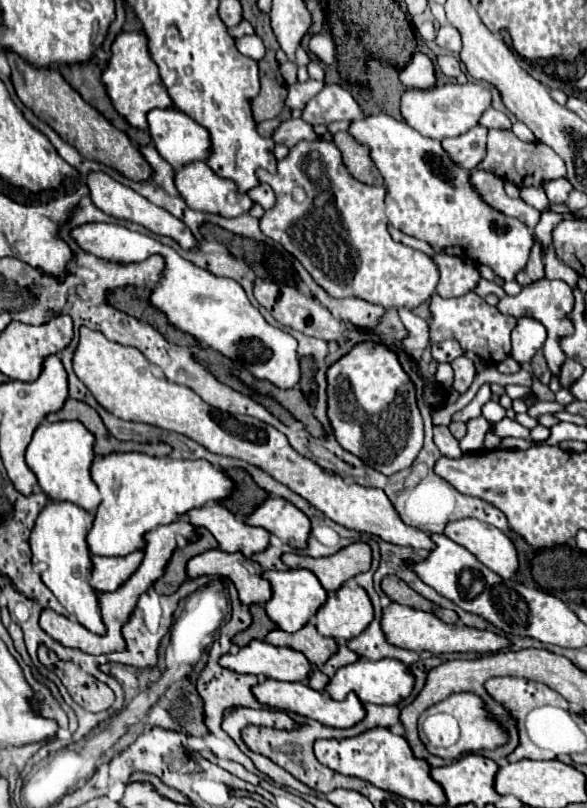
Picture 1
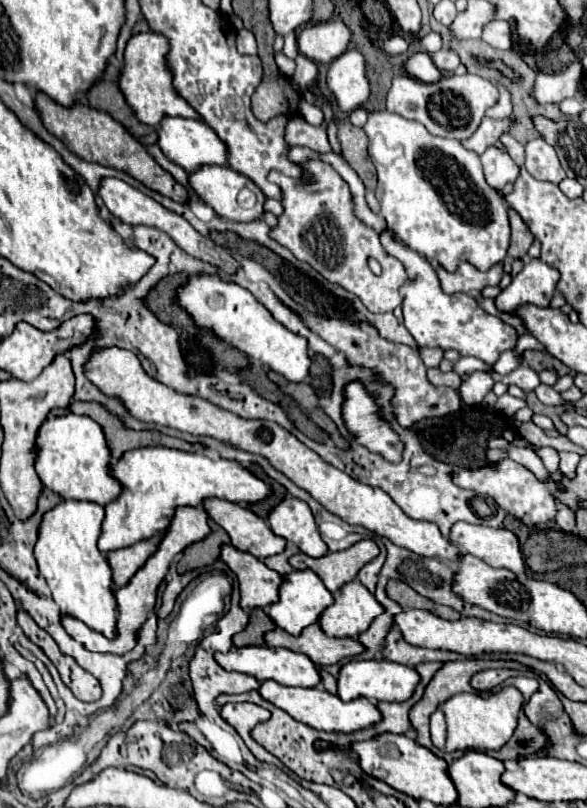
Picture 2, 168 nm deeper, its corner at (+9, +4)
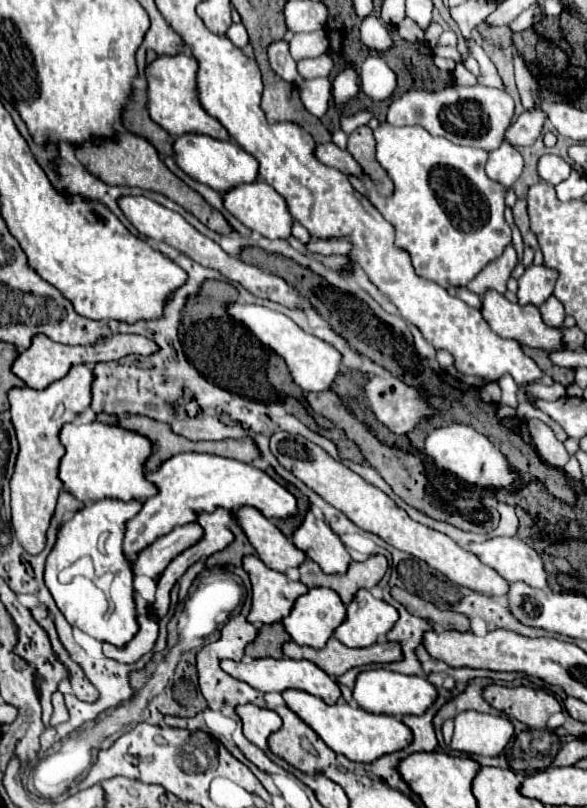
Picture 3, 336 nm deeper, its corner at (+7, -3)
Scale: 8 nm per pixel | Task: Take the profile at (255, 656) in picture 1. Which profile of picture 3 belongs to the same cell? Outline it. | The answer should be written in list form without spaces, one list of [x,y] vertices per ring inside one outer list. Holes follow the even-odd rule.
[[[259,658],[259,660],[251,660],[251,662],[233,662],[233,660],[225,660],[221,662],[221,668],[231,674],[237,680],[247,682],[249,686],[253,686],[259,692],[283,692],[289,688],[295,690],[303,690],[309,692],[313,696],[323,698],[327,704],[335,704],[341,698],[341,690],[339,686],[331,680],[331,676],[327,676],[321,668],[317,668],[313,662],[309,660],[291,660],[291,658]]]

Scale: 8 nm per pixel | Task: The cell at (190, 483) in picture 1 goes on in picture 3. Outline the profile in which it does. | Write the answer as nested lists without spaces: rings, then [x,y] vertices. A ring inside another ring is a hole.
[[[197,452],[177,454],[169,458],[159,470],[149,472],[147,478],[159,488],[159,494],[145,500],[141,512],[133,520],[129,520],[123,542],[127,556],[141,552],[159,536],[169,534],[173,528],[195,522],[199,512],[213,512],[215,508],[235,512],[241,506],[253,506],[269,520],[287,518],[297,512],[297,500],[287,488],[283,488],[263,470],[225,456]]]

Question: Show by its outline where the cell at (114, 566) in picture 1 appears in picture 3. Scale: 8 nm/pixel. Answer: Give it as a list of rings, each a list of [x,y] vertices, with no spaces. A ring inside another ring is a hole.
[[[197,522],[177,526],[175,530],[157,538],[153,544],[149,544],[145,550],[141,550],[137,554],[137,560],[133,562],[133,572],[145,574],[149,578],[163,574],[165,566],[173,558],[177,558],[177,554],[181,554],[183,550],[187,550],[189,546],[199,542],[201,536],[203,536],[203,530],[201,530],[201,526],[197,526]]]

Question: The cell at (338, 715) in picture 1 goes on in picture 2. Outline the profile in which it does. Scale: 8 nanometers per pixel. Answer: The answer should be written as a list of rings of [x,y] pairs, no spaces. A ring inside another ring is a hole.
[[[263,681],[259,687],[259,693],[265,701],[287,711],[295,721],[301,721],[321,731],[351,733],[351,731],[369,727],[381,719],[381,713],[377,711],[377,707],[369,703],[365,697],[357,697],[353,701],[341,701],[337,695],[327,693],[323,687],[285,687],[285,685],[279,685],[277,681]]]

